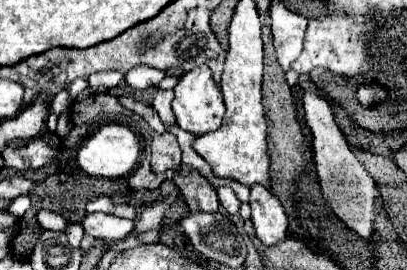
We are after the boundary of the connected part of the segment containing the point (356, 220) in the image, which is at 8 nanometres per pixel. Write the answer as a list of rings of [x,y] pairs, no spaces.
[[[305,92],[303,94],[303,110],[305,110],[307,126],[313,132],[315,170],[317,170],[325,200],[331,204],[333,212],[353,232],[357,232],[361,238],[369,238],[373,232],[373,216],[375,216],[373,212],[375,212],[375,198],[377,198],[377,188],[375,188],[373,178],[367,174],[363,164],[351,152],[343,132],[339,130],[335,118],[333,118],[333,110],[325,98]]]

